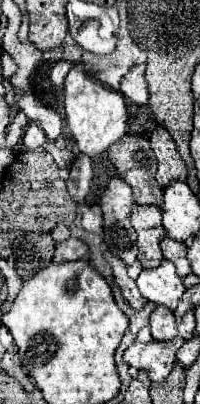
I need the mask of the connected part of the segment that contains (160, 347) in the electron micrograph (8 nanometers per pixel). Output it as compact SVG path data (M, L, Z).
M178 336L168 342L148 342L140 344L134 342L126 352L124 352L124 362L128 366L134 366L136 370L146 370L152 382L162 382L176 360L176 350L184 344L184 340Z

